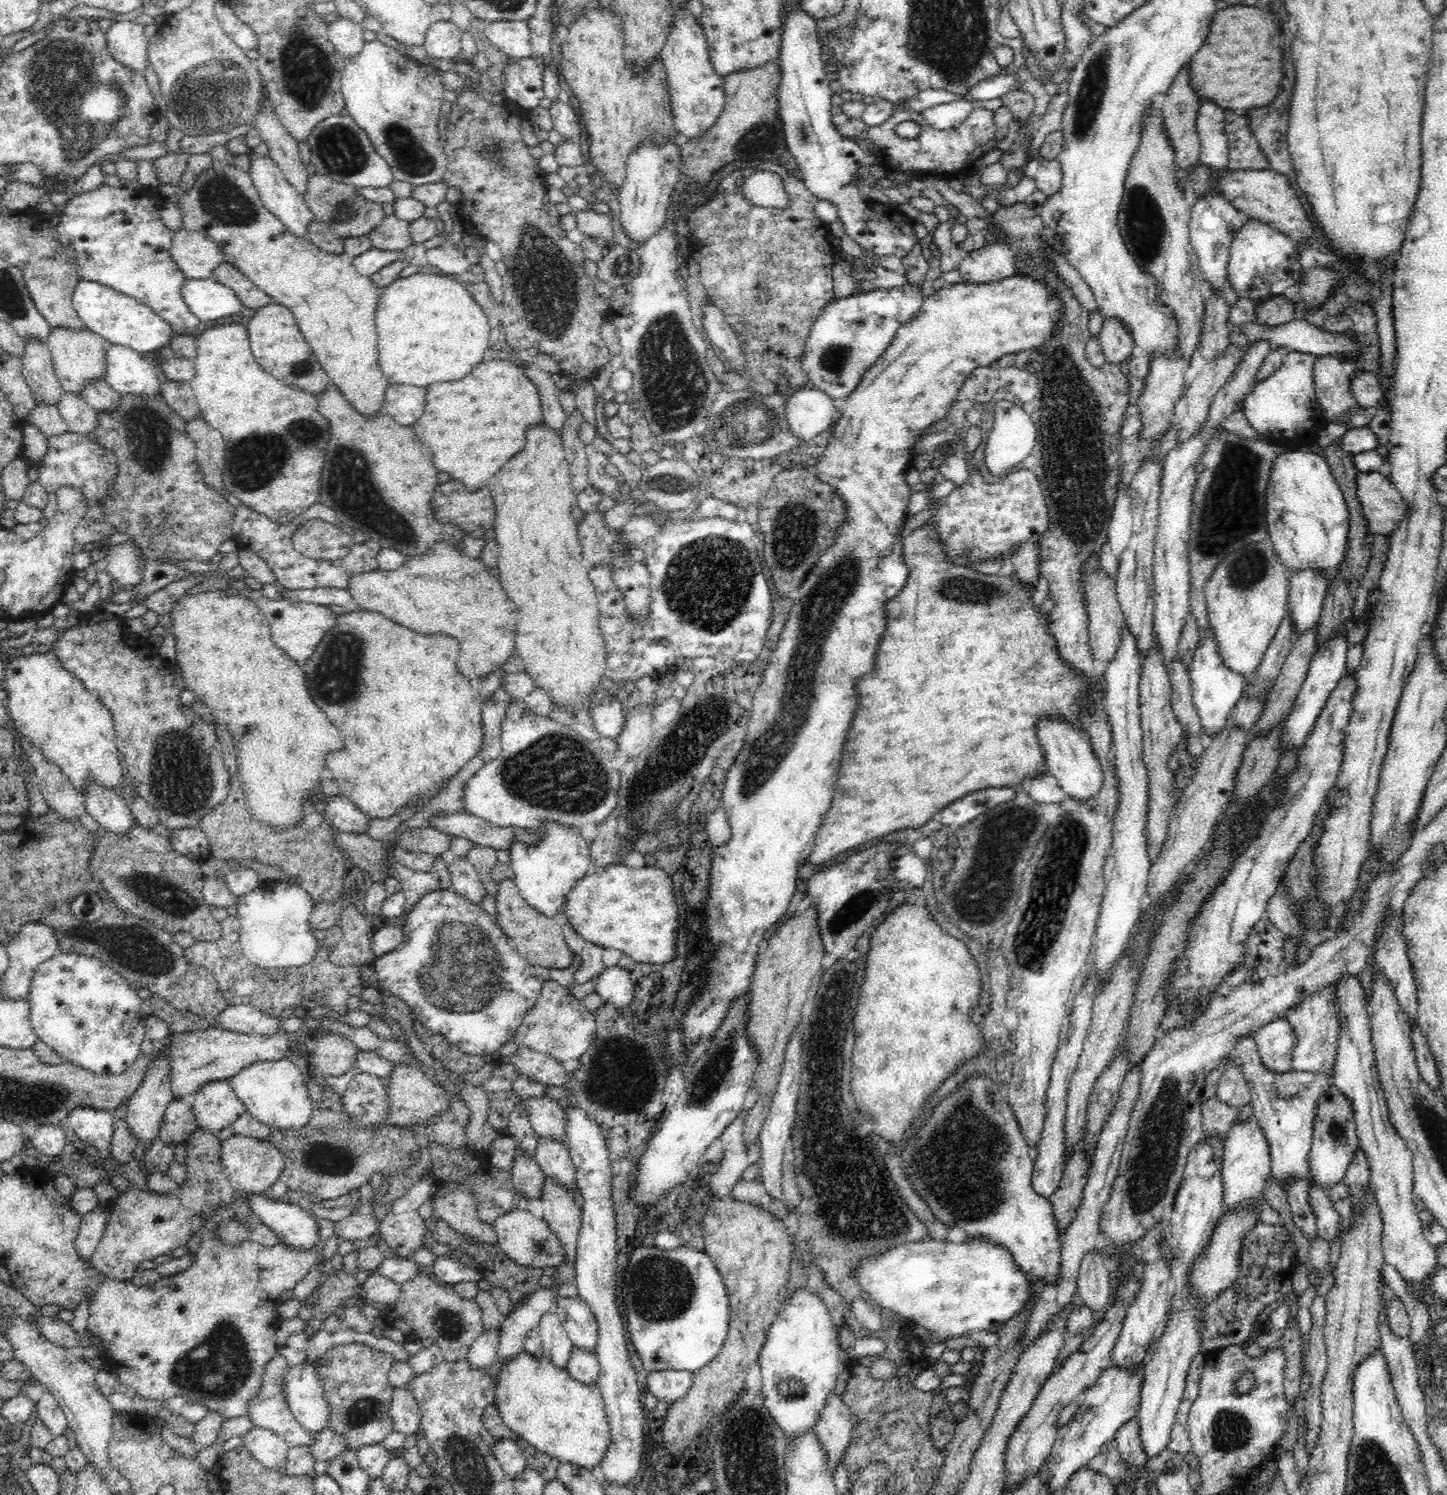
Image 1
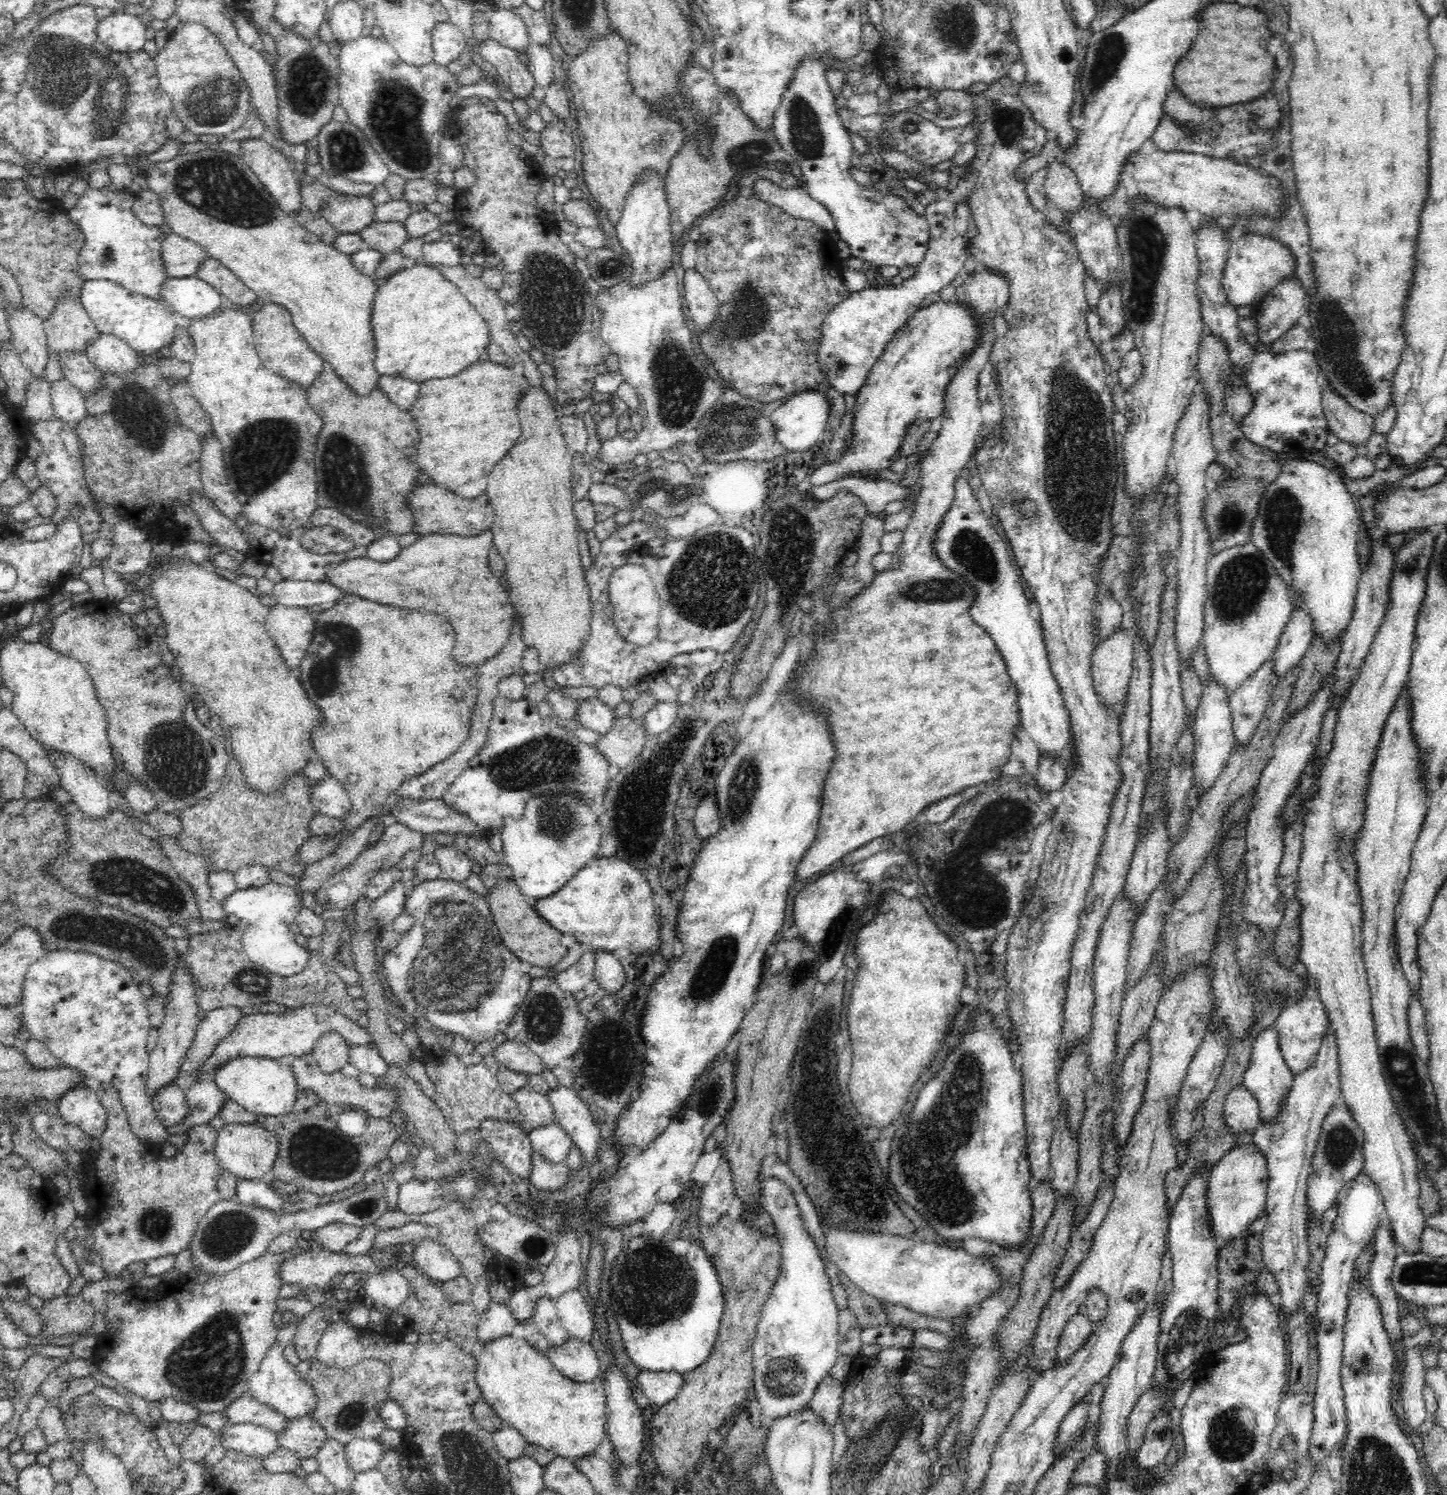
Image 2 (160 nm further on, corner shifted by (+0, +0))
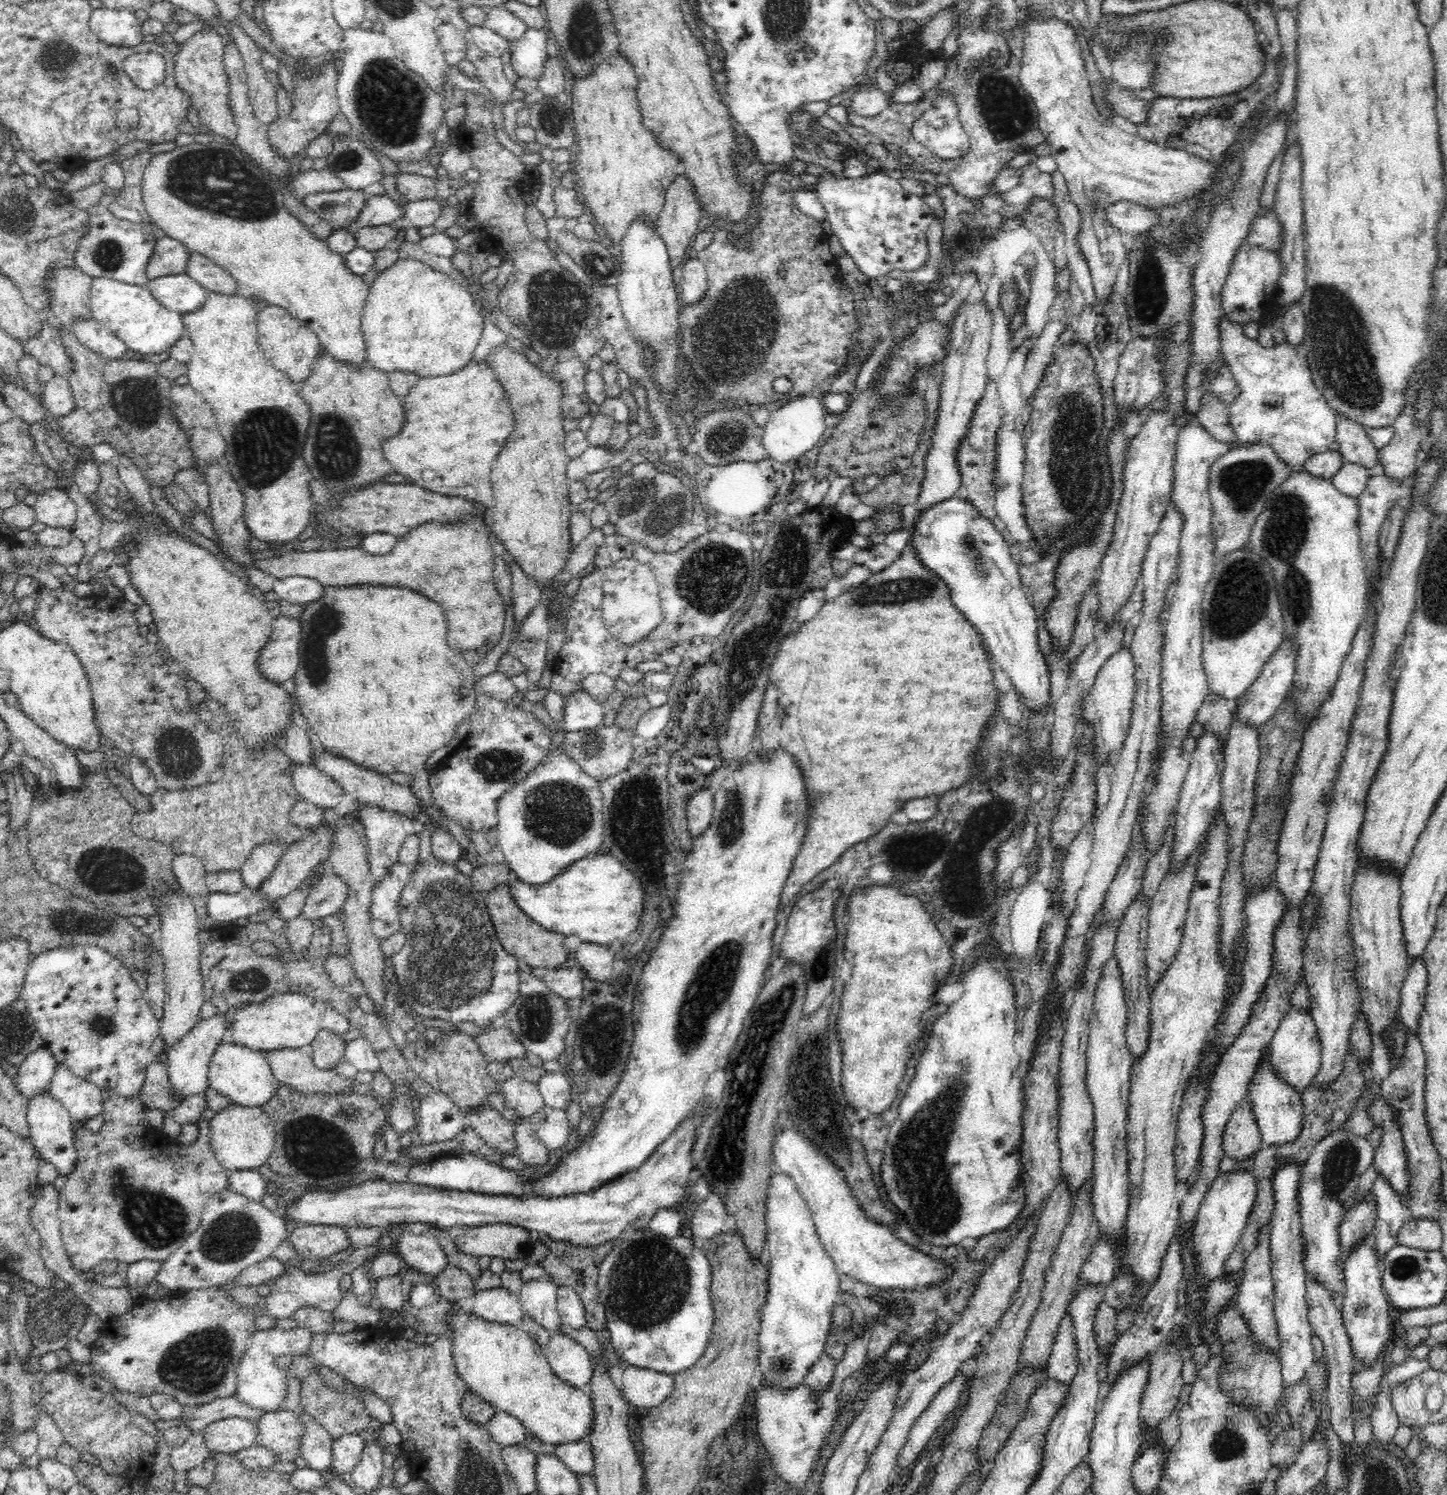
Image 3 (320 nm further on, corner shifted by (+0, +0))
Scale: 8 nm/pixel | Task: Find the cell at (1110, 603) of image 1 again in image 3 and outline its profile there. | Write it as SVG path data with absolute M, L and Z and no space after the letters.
M1120 648L1106 662L1100 666L1100 670L1094 678L1090 694L1096 700L1096 718L1094 718L1094 730L1096 730L1096 746L1098 757L1104 761L1107 769L1113 771L1117 764L1120 752L1124 747L1131 722L1133 698L1136 692L1135 671L1136 665L1130 648Z

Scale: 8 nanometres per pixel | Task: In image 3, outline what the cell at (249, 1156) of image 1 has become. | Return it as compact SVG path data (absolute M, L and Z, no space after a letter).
M233 1103L229 1107L216 1111L215 1116L209 1120L209 1125L211 1147L214 1149L218 1162L229 1171L254 1170L266 1164L268 1157L272 1154L275 1141L275 1121L273 1117L264 1113L263 1107L247 1107Z

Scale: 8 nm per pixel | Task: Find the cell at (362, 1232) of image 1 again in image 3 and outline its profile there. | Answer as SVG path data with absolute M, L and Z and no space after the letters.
M329 1225L301 1226L290 1232L287 1240L304 1261L326 1259L350 1246L346 1231Z

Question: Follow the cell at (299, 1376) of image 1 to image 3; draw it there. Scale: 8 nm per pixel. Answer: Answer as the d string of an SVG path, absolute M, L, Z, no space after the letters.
M294 1328L294 1330L266 1329L259 1330L250 1338L248 1350L244 1352L242 1360L236 1366L236 1392L235 1397L238 1402L243 1402L264 1412L277 1411L281 1408L286 1390L288 1388L287 1371L278 1368L276 1358L291 1355L292 1352L300 1350L310 1350L313 1334L304 1328Z

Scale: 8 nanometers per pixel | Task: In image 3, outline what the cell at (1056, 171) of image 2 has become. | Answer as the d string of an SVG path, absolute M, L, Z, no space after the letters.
M1128 201L1106 206L1106 218L1115 229L1132 235L1149 233L1162 226L1159 213L1152 214L1145 206Z

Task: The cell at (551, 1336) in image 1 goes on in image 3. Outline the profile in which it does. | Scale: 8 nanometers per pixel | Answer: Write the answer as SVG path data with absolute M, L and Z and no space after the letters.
M547 1275L534 1282L523 1282L520 1288L519 1300L525 1314L534 1317L551 1335L561 1332L562 1322L557 1311L559 1288Z

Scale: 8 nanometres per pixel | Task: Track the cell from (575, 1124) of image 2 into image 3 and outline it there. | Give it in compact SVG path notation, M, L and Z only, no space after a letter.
M546 1071L537 1082L546 1106L566 1110L572 1098L571 1084L562 1071Z

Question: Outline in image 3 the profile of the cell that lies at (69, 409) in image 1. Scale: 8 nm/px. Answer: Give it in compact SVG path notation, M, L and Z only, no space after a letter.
M54 375L43 387L42 405L52 416L66 416L74 408L74 395L65 376Z

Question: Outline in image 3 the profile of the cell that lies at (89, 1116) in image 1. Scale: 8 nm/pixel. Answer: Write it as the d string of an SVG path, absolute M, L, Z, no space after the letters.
M63 1064L56 1065L49 1089L51 1095L68 1110L73 1121L86 1123L102 1112L102 1088L89 1080L78 1078Z

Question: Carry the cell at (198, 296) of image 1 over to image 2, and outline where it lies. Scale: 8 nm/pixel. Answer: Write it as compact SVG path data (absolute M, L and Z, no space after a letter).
M197 277L168 278L162 287L162 301L178 316L191 320L218 314L228 305L210 284Z

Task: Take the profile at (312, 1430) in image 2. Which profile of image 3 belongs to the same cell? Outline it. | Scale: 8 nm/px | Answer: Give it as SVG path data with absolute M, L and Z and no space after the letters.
M283 1408L265 1412L255 1422L257 1439L255 1444L265 1446L282 1461L290 1462L301 1456L301 1434L305 1429L297 1413Z

